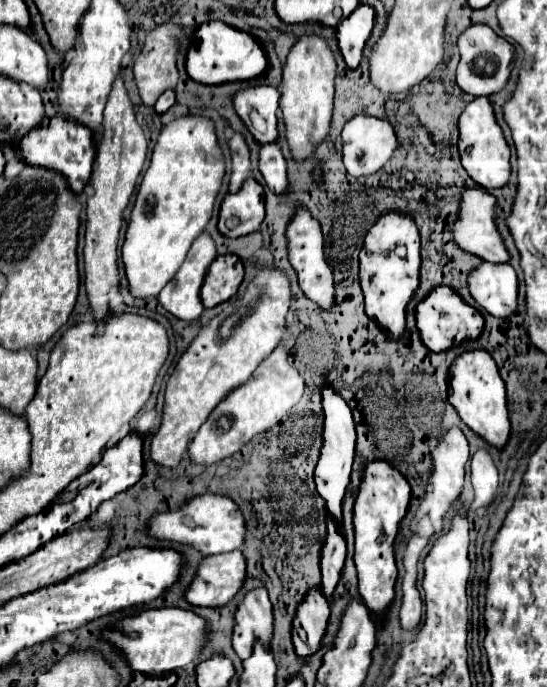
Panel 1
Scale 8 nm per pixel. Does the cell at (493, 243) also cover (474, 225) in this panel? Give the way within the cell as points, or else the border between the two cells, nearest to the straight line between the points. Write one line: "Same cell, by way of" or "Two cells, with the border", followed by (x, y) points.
Same cell, by way of (481, 238)

